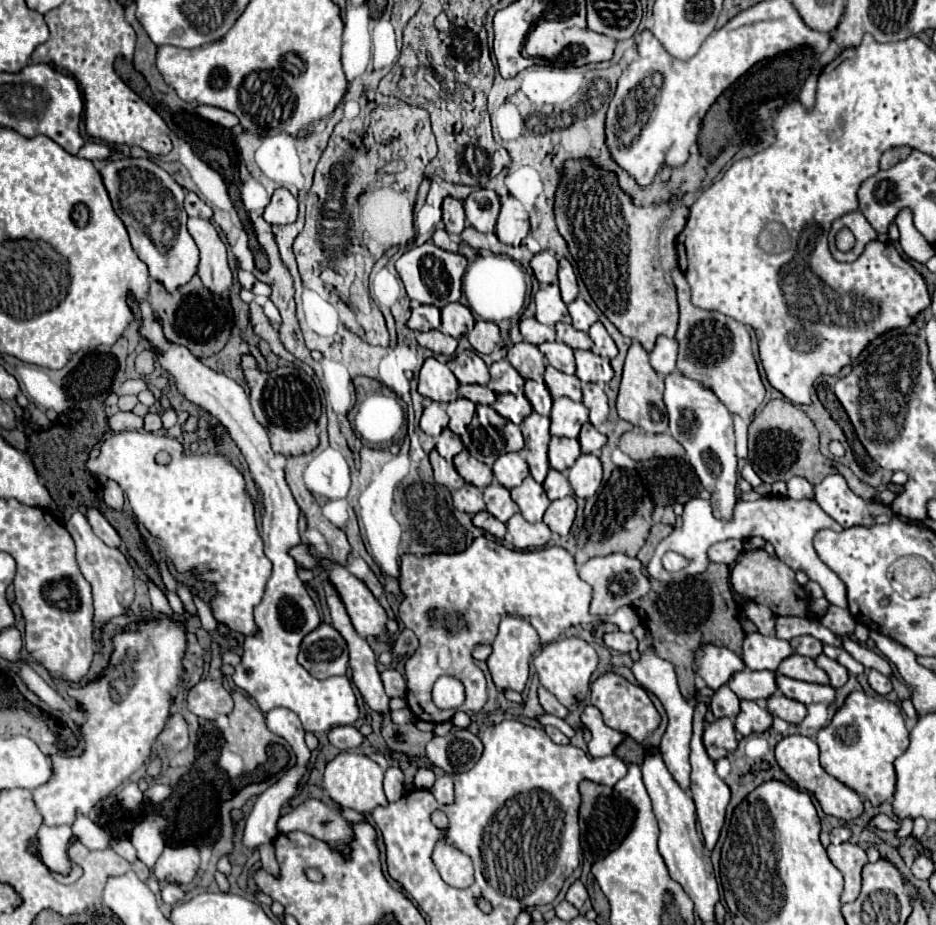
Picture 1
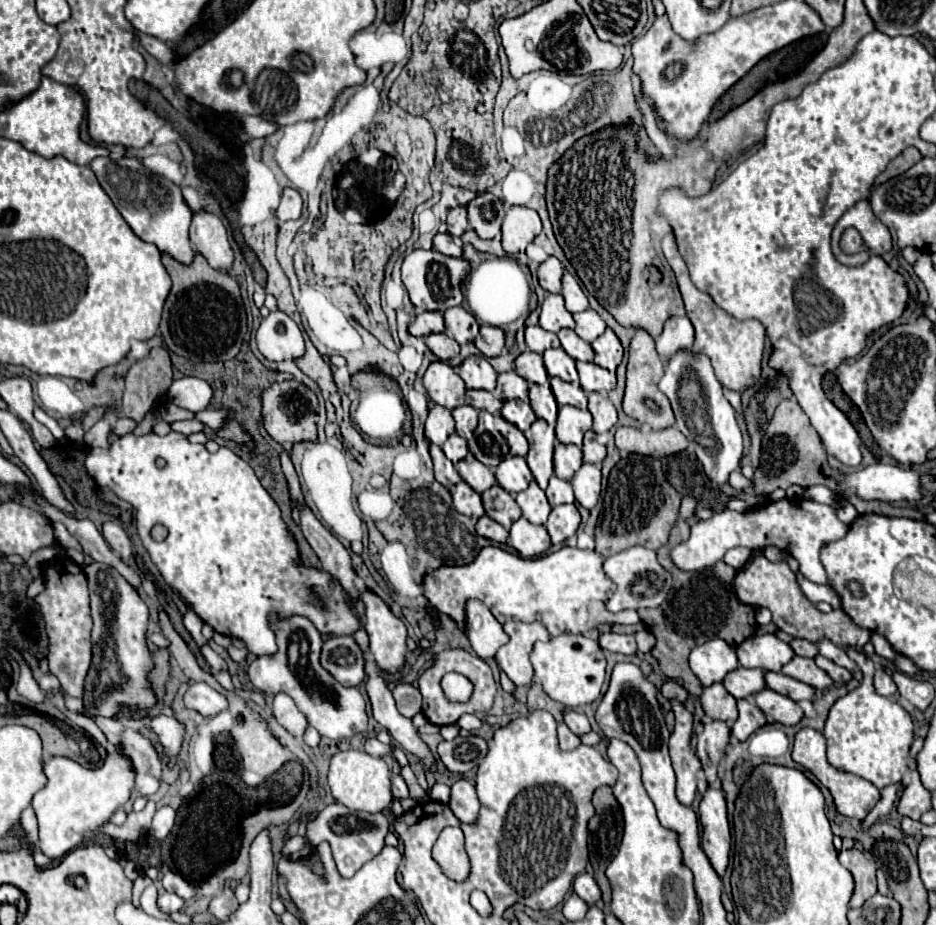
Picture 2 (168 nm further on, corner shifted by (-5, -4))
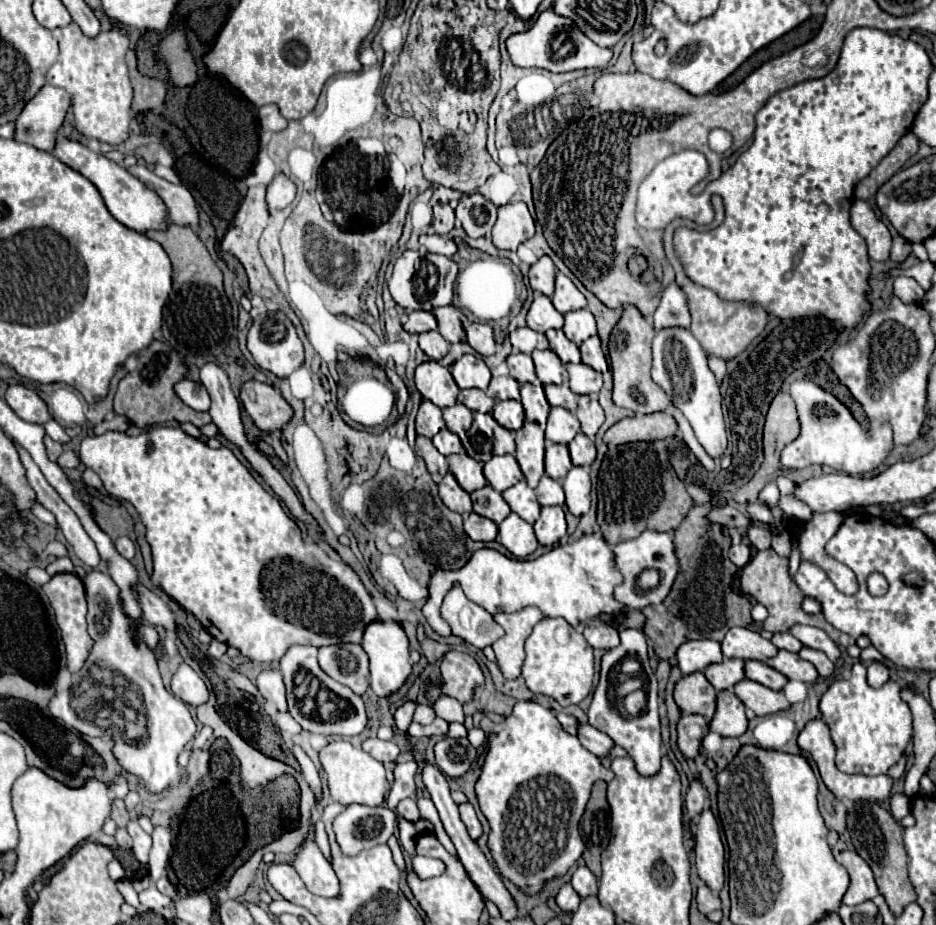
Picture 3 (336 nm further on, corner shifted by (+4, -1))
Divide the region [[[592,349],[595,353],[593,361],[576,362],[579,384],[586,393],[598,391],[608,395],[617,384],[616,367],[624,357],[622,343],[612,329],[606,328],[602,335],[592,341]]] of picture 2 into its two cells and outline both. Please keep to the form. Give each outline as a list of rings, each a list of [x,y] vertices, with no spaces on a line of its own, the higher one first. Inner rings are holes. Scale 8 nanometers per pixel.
[[[606,328],[604,333],[592,341],[592,349],[594,349],[593,362],[600,367],[608,369],[610,372],[616,372],[616,367],[624,357],[624,349],[620,339],[616,338],[612,329]]]
[[[577,361],[576,370],[579,376],[579,384],[586,393],[598,391],[607,394],[616,387],[615,372],[610,372],[593,361]]]

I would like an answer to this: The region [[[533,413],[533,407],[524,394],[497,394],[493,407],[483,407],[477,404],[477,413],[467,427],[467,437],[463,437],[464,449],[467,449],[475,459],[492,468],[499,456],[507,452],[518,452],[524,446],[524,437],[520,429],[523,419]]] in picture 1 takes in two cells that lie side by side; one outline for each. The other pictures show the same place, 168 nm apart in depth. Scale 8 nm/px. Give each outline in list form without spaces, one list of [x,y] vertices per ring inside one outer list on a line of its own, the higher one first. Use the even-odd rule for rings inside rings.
[[[497,394],[493,409],[505,419],[509,419],[516,426],[523,423],[523,419],[533,413],[533,407],[524,394]]]
[[[477,404],[477,413],[467,427],[467,433],[469,435],[463,437],[462,442],[464,449],[467,449],[475,459],[482,461],[489,468],[492,468],[499,456],[507,452],[518,452],[524,446],[524,437],[520,426],[516,426],[509,419],[501,417],[493,407],[483,407],[483,405]]]

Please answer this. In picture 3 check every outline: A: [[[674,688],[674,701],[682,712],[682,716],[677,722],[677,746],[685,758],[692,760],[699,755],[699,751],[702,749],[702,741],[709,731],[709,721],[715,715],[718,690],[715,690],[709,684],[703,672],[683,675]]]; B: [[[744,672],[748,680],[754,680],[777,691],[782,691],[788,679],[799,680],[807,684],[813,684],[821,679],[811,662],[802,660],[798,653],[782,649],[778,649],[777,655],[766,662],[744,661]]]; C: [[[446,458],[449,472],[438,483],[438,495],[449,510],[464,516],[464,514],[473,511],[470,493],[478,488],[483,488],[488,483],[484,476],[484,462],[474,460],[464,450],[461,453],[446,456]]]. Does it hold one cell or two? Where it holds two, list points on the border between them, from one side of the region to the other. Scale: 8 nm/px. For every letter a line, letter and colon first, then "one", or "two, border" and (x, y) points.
A: two, border (682, 714), (699, 713), (708, 721)
B: two, border (766, 662), (776, 670), (787, 679)
C: two, border (449, 470), (456, 481), (469, 493)

